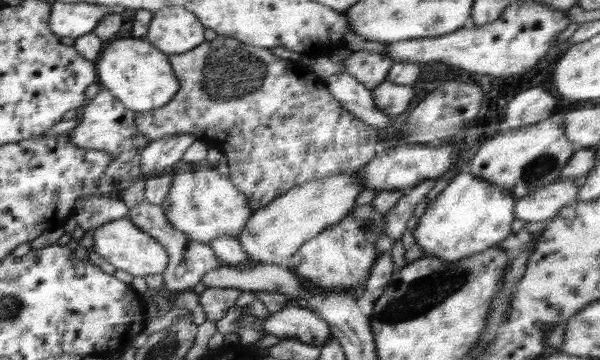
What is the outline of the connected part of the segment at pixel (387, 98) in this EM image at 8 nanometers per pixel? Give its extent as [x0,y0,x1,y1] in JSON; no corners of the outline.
[371,80,414,115]

